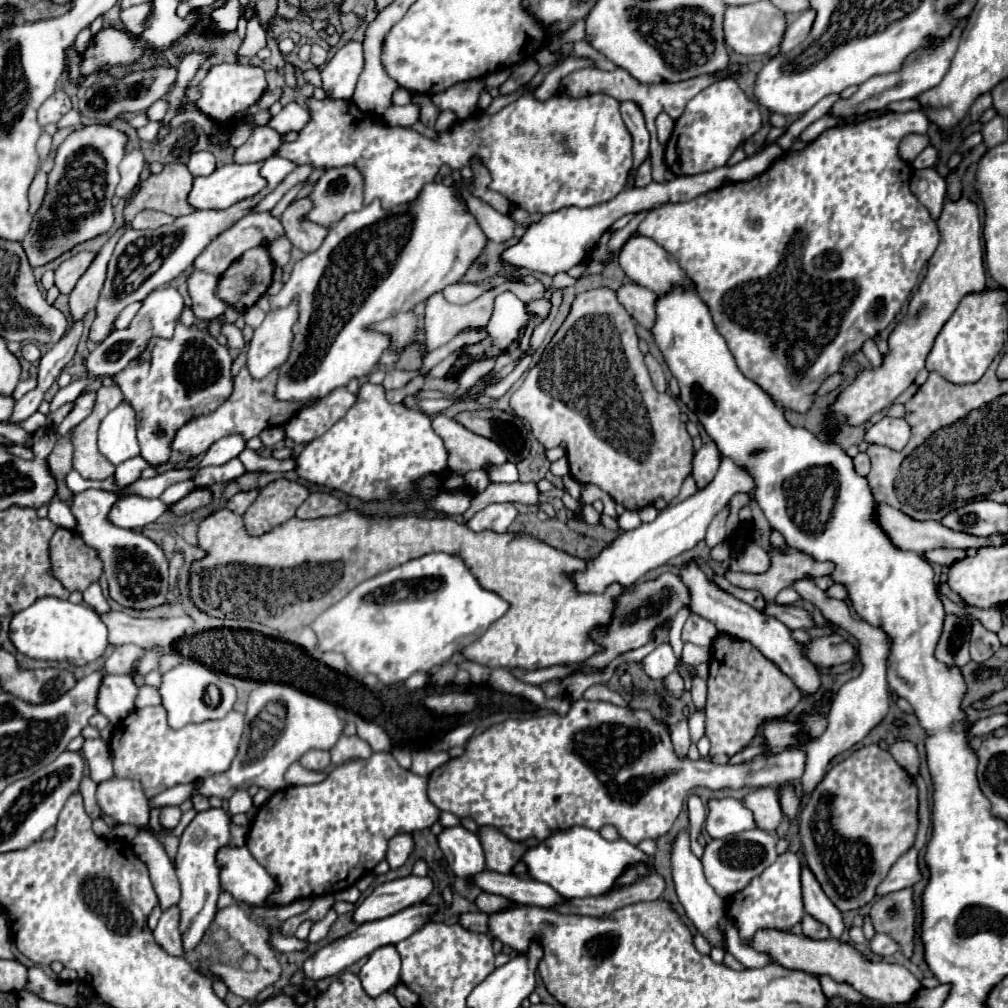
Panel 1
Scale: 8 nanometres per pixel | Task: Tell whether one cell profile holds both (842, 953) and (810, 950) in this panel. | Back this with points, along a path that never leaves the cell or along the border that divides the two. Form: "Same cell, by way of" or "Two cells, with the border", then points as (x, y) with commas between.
Same cell, by way of (833, 961)

